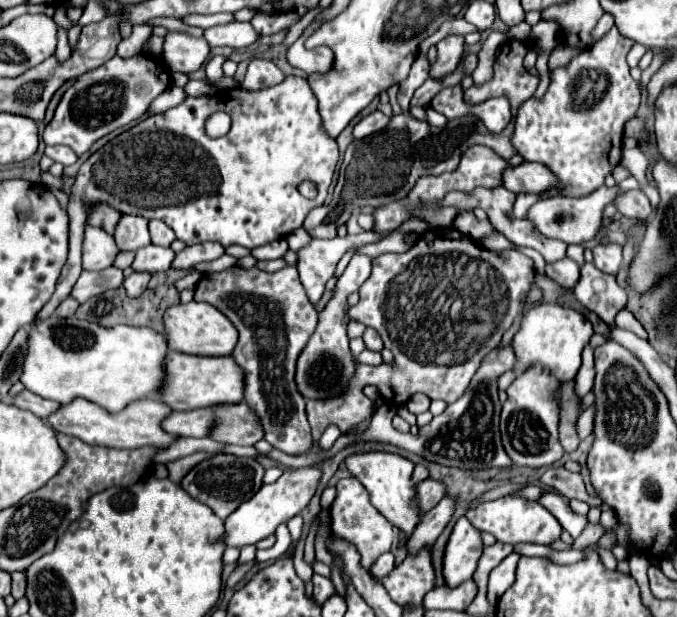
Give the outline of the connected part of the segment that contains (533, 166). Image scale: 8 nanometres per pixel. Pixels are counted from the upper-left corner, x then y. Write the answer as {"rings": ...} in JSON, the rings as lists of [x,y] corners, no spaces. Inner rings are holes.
{"rings":[[[522,163],[504,173],[504,187],[514,193],[546,193],[560,189],[560,179],[542,163]]]}

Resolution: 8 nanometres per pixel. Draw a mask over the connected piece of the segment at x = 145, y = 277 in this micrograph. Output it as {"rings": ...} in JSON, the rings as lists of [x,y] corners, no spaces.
{"rings":[[[134,271],[134,273],[124,281],[124,287],[126,287],[128,297],[140,297],[140,295],[144,293],[148,281],[150,281],[150,273],[136,273],[136,271]]]}

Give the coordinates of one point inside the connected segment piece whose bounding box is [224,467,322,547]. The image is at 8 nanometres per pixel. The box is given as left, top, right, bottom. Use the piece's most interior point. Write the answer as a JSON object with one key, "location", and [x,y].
{"location":[258,517]}

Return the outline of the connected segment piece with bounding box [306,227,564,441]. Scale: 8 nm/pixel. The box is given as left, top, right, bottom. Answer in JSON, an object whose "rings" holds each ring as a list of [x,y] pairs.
{"rings":[[[448,227],[448,229],[428,229],[426,233],[422,233],[422,235],[418,237],[418,241],[414,243],[414,247],[412,247],[410,251],[406,251],[406,253],[384,253],[384,255],[374,257],[374,259],[372,259],[372,275],[370,275],[370,277],[366,279],[366,283],[360,287],[360,301],[358,301],[354,307],[350,307],[348,313],[350,313],[352,319],[356,319],[356,321],[364,323],[366,327],[372,327],[372,329],[376,329],[376,331],[380,333],[380,337],[382,337],[382,341],[384,341],[384,347],[390,349],[390,351],[394,353],[396,363],[394,363],[394,367],[392,367],[392,365],[378,365],[378,367],[358,365],[356,377],[352,379],[352,385],[348,387],[348,391],[344,393],[344,397],[338,397],[336,401],[306,401],[306,415],[308,415],[308,423],[310,423],[310,427],[312,427],[312,437],[314,437],[314,441],[318,441],[318,439],[322,437],[322,433],[326,431],[328,425],[336,425],[336,427],[340,429],[340,433],[346,435],[346,433],[352,431],[358,423],[366,421],[372,414],[373,401],[368,397],[364,397],[362,390],[365,385],[372,385],[372,383],[374,383],[374,387],[378,387],[380,397],[382,397],[386,403],[390,403],[390,405],[406,405],[406,401],[408,401],[412,395],[416,395],[416,393],[424,393],[424,395],[430,397],[430,399],[442,399],[442,401],[446,401],[446,403],[454,403],[454,401],[464,393],[464,389],[468,387],[468,381],[472,379],[472,375],[474,375],[476,369],[480,367],[480,361],[482,361],[496,345],[500,345],[502,335],[510,329],[514,317],[522,311],[524,299],[526,299],[526,295],[528,295],[528,291],[530,291],[530,283],[534,283],[534,281],[542,287],[544,297],[546,297],[546,303],[558,303],[558,301],[562,299],[564,289],[560,289],[560,285],[556,285],[552,279],[536,275],[536,273],[534,273],[534,267],[532,267],[532,259],[528,259],[526,255],[522,255],[522,253],[518,253],[518,251],[502,253],[502,257],[500,257],[498,253],[488,251],[488,249],[484,249],[482,245],[474,243],[468,235],[460,233],[460,231],[454,229],[454,227]]]}

